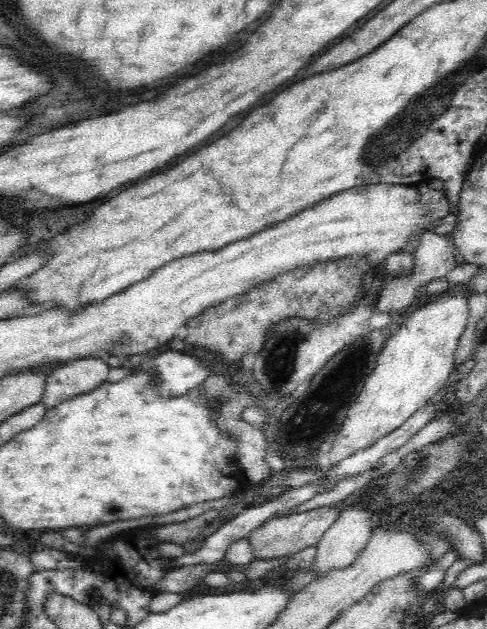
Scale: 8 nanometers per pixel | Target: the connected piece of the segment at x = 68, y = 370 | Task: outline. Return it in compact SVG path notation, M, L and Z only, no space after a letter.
M105 358L77 359L52 368L44 381L40 402L50 409L76 395L88 393L107 381L110 368Z

